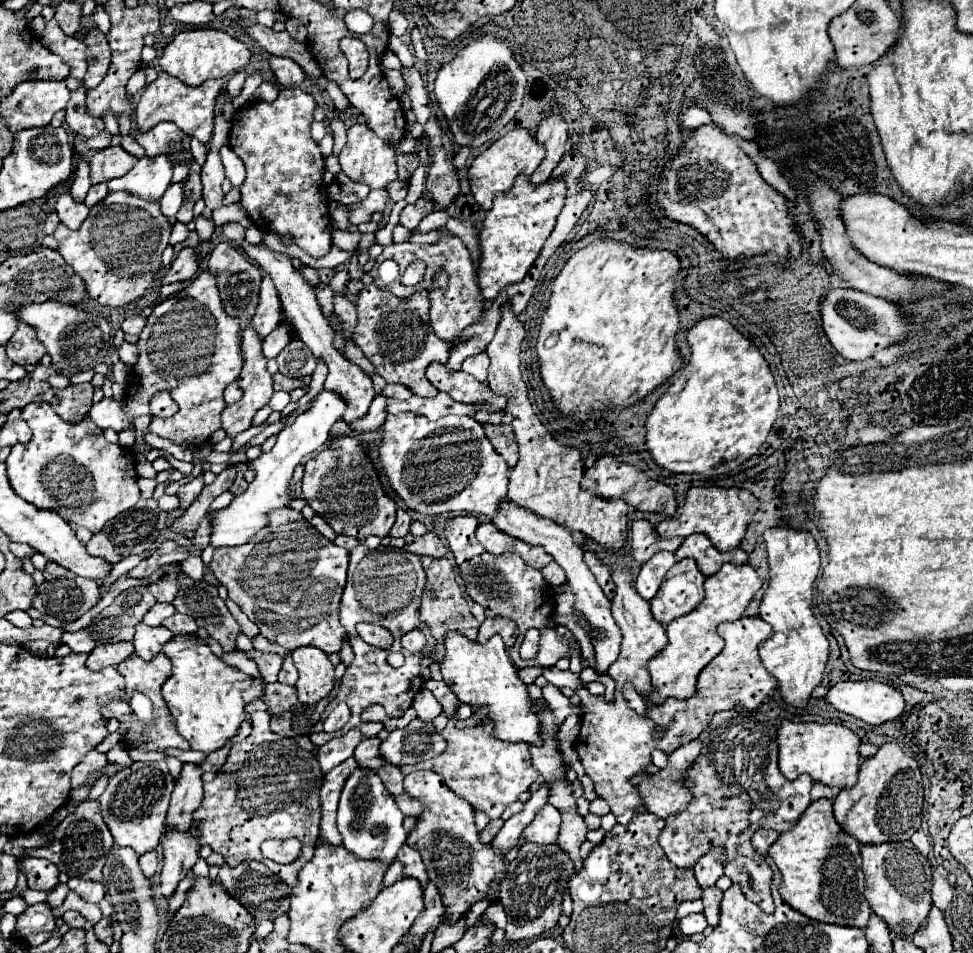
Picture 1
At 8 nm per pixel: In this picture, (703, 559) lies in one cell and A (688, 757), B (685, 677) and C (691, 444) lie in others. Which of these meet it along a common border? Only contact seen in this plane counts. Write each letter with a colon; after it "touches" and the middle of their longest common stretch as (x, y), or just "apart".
A: apart
B: touches (726, 563)
C: apart

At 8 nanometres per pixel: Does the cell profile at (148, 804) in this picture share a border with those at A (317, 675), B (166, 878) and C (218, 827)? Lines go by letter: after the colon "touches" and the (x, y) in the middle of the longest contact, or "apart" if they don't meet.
A: apart
B: touches (159, 838)
C: apart

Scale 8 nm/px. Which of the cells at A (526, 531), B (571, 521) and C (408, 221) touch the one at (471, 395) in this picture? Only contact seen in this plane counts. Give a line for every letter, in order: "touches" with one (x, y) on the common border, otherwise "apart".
A: apart
B: touches (498, 394)
C: apart

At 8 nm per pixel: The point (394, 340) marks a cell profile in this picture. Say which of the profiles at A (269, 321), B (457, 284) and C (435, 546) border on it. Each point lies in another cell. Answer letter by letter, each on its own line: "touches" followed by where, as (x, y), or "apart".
A: apart
B: touches (428, 311)
C: apart

